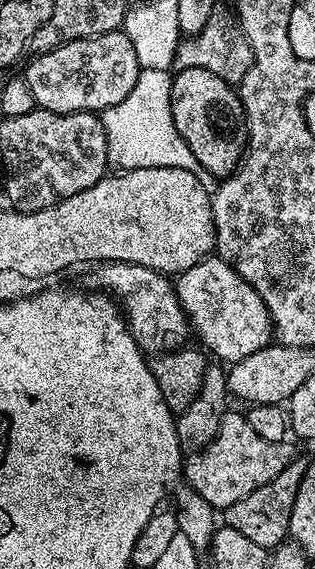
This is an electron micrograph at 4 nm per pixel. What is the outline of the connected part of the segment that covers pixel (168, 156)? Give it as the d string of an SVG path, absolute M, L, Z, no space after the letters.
M143 69L130 94L118 102L118 106L110 106L102 114L106 142L108 143L108 162L113 169L157 168L170 166L178 170L190 170L202 186L211 189L214 184L212 177L194 158L194 150L178 134L178 126L174 126L174 114L170 114L170 90L172 76L162 69Z

